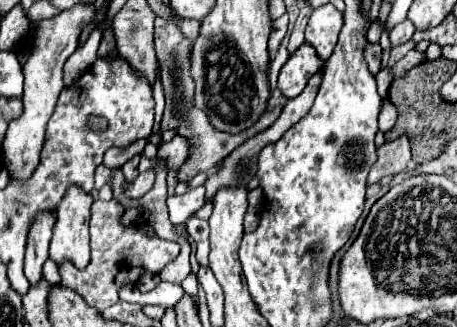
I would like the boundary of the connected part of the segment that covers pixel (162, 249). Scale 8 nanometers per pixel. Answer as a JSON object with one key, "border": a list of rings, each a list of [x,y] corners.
{"border":[[[101,199],[95,201],[91,209],[91,261],[89,261],[95,265],[89,265],[83,271],[71,267],[71,263],[63,263],[63,267],[59,267],[61,283],[79,293],[97,311],[105,311],[107,307],[111,307],[119,299],[117,295],[119,287],[133,285],[135,279],[139,279],[141,271],[161,273],[161,269],[179,255],[177,243],[159,237],[149,239],[137,227],[123,227],[119,223],[123,211],[125,209],[117,203],[117,199],[111,199],[107,203],[103,203]]]}

